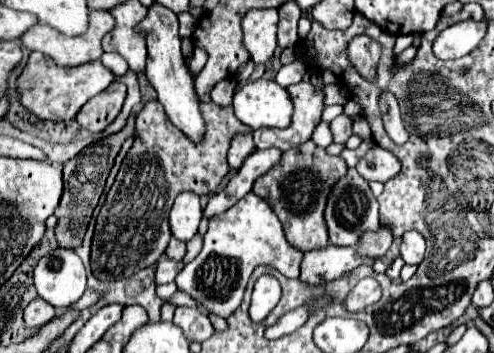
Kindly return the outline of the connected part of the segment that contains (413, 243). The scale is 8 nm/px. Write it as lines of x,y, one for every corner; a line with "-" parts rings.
406,232
402,236
400,244
400,256
404,258
406,264
420,264
424,260
424,250
426,250
426,240
420,232

